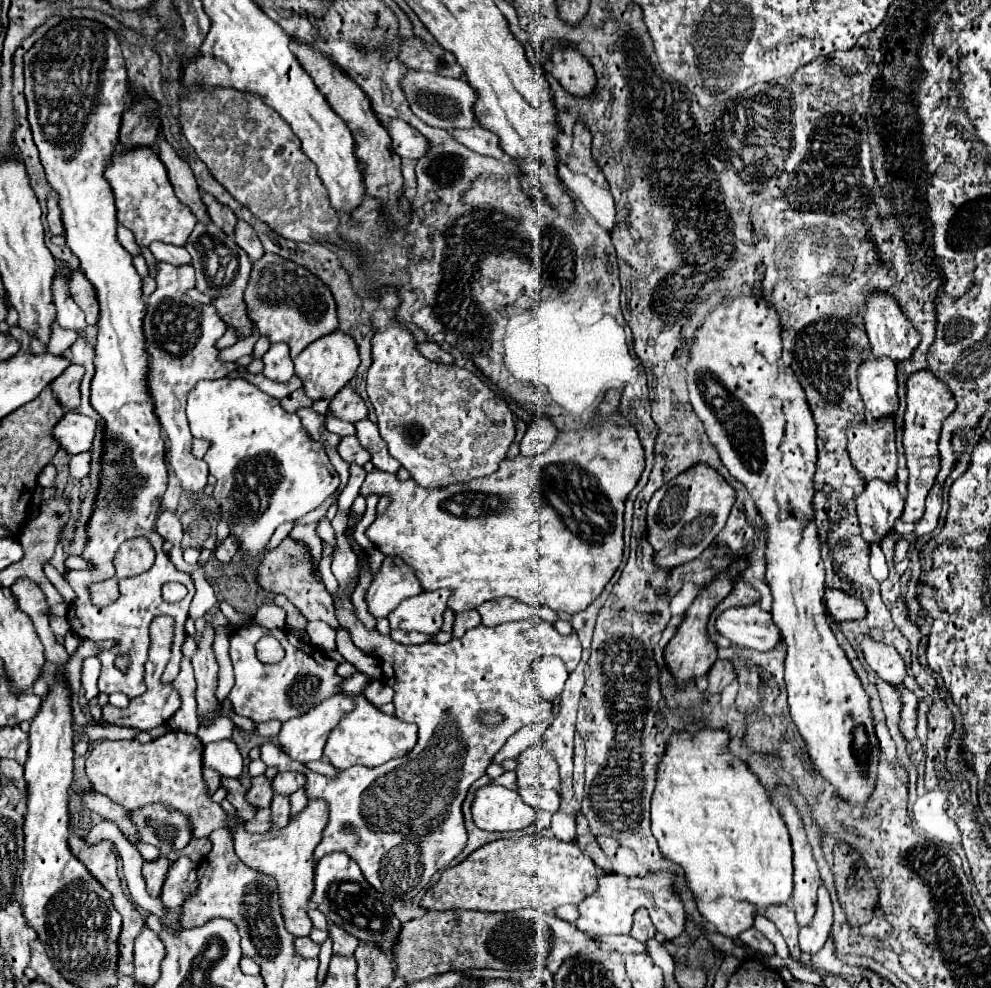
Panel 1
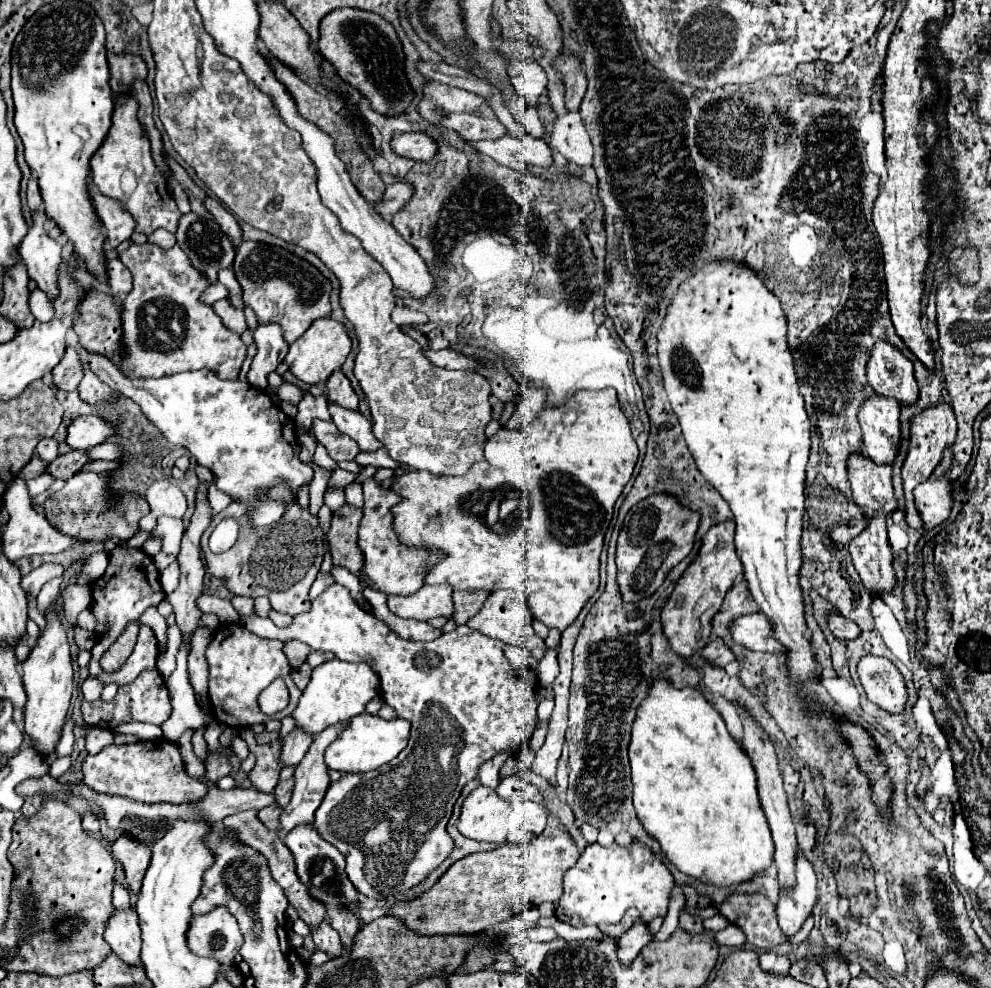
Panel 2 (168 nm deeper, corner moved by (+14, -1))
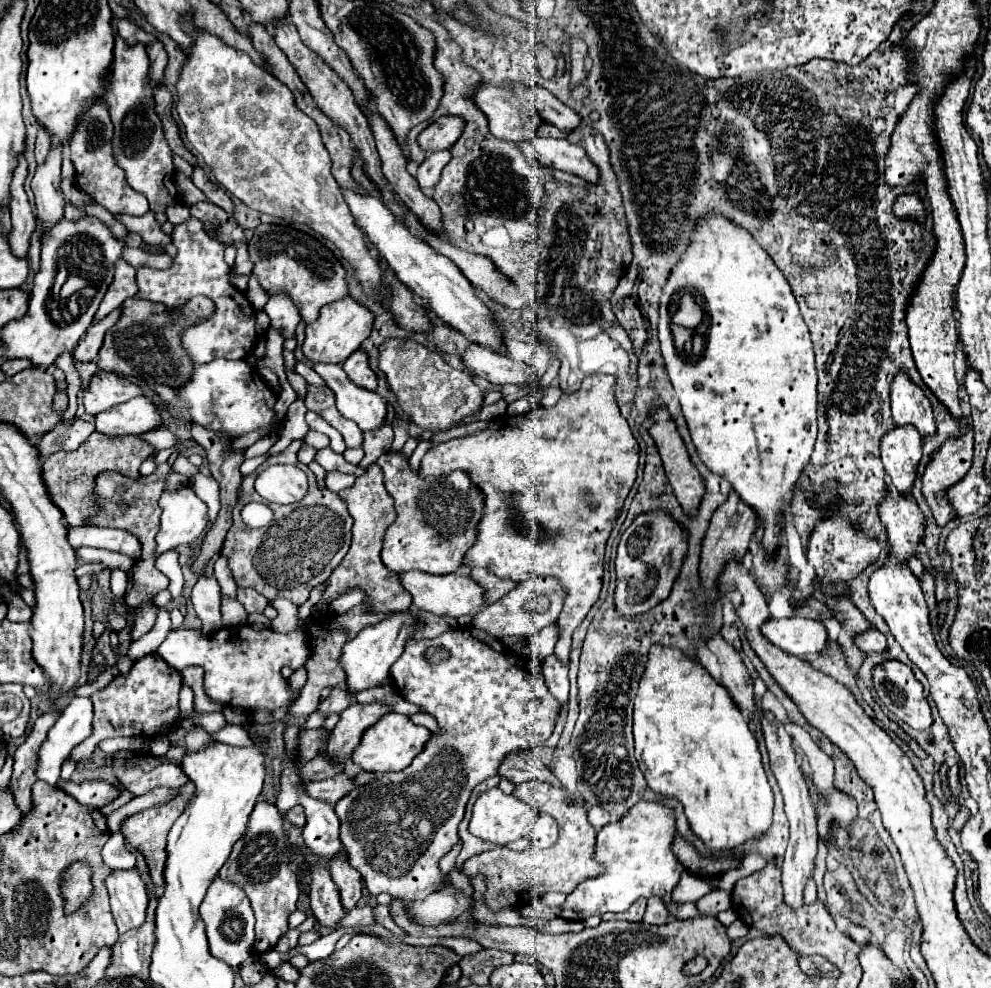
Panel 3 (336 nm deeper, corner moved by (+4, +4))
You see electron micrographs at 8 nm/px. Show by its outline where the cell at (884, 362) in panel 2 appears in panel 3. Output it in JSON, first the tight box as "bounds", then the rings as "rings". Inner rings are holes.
{"bounds":[892,375,936,437],"rings":[[[896,375],[892,381],[892,419],[898,427],[912,425],[922,437],[936,435],[928,397],[906,375]]]}

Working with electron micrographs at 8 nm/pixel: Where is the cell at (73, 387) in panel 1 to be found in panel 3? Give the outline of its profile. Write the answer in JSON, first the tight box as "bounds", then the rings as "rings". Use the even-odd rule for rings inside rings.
{"bounds":[74,309,120,359],"rings":[[[114,309],[112,313],[108,313],[102,321],[98,321],[96,325],[92,325],[86,335],[80,339],[76,351],[74,351],[74,359],[96,359],[98,357],[98,351],[102,347],[102,341],[104,341],[104,335],[108,333],[108,329],[120,319],[120,309]]]}

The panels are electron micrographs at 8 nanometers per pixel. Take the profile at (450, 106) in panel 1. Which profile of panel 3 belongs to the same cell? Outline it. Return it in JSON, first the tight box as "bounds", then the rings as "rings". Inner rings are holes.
{"bounds":[474,85,544,141],"rings":[[[482,85],[474,91],[474,103],[488,115],[490,133],[506,141],[530,141],[544,123],[536,109],[526,107],[512,91]]]}

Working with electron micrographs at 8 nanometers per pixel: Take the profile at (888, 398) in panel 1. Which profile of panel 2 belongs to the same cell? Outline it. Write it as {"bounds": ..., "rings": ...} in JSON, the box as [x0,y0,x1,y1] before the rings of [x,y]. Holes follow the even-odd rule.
{"bounds":[858,394,900,464],"rings":[[[872,394],[860,410],[858,422],[862,426],[862,448],[876,464],[892,464],[900,440],[900,404],[894,398]]]}

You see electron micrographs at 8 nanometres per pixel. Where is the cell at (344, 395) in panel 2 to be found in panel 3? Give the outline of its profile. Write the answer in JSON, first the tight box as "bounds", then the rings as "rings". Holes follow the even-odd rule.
{"bounds":[344,349,378,391],"rings":[[[358,349],[354,351],[346,361],[344,361],[344,371],[346,375],[356,381],[356,385],[364,387],[364,389],[370,389],[370,391],[376,391],[378,387],[378,377],[376,373],[370,369],[368,365],[368,355],[364,349]]]}

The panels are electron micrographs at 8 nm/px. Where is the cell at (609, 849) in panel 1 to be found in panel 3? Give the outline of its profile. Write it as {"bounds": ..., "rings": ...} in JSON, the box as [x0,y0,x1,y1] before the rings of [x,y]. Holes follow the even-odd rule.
{"bounds":[588,805,610,831],"rings":[[[598,805],[598,807],[592,807],[592,809],[588,811],[588,819],[590,819],[590,823],[596,827],[596,831],[598,831],[598,829],[602,829],[602,827],[610,821],[610,815],[608,815],[608,811],[604,811],[604,809]]]}

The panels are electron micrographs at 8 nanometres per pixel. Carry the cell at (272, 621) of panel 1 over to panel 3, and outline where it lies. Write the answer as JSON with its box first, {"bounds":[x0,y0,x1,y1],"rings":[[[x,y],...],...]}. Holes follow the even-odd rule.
{"bounds":[236,587,266,613],"rings":[[[238,587],[238,593],[236,593],[236,599],[244,605],[244,609],[248,613],[262,613],[264,607],[266,607],[266,599],[254,591],[254,589],[244,589],[244,587]]]}

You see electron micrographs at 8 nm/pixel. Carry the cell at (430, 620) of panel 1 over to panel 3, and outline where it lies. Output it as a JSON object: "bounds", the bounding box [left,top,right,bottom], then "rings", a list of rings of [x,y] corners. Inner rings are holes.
{"bounds":[400,571,484,617],"rings":[[[406,571],[400,573],[402,587],[412,595],[412,605],[416,609],[446,615],[446,617],[462,617],[474,613],[484,605],[484,589],[466,573],[448,573],[448,575],[432,575],[424,571]]]}

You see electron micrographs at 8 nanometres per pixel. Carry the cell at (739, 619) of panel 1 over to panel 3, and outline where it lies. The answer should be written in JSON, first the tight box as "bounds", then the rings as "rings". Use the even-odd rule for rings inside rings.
{"bounds":[762,617,828,657],"rings":[[[804,617],[770,619],[762,625],[762,633],[768,641],[796,657],[818,655],[828,645],[824,623]]]}

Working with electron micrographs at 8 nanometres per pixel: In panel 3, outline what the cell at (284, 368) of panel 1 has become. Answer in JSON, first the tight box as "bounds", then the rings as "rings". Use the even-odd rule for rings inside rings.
{"bounds":[264,293,302,337],"rings":[[[286,293],[270,295],[264,311],[270,315],[272,327],[280,329],[284,333],[284,337],[294,337],[294,329],[302,317],[300,317],[296,303]]]}

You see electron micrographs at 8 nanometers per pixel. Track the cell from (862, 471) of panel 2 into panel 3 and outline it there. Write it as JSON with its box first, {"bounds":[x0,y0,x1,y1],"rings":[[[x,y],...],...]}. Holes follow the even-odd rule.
{"bounds":[880,489,924,563],"rings":[[[888,489],[880,503],[880,519],[888,529],[892,555],[900,563],[906,563],[912,555],[916,555],[916,545],[924,539],[924,513],[918,509],[914,499],[900,499],[896,491]]]}

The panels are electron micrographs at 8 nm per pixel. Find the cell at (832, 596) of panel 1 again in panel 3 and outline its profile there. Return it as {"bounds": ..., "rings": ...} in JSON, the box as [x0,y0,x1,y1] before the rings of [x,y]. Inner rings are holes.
{"bounds":[856,629,888,653],"rings":[[[868,629],[866,633],[858,635],[856,645],[860,647],[862,653],[884,653],[888,649],[886,637],[876,629]]]}

